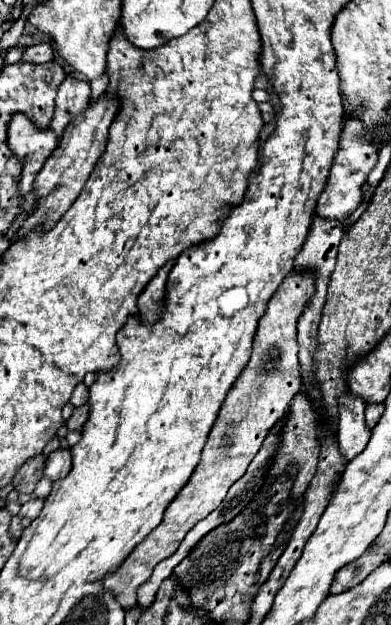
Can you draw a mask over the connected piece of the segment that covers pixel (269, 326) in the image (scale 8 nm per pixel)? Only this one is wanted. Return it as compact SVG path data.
M289 273L289 277L279 285L277 293L267 305L265 315L259 321L251 359L223 401L223 407L201 453L199 465L195 467L187 485L165 509L165 517L157 529L153 529L143 539L143 543L131 551L125 563L115 573L109 573L109 577L103 581L105 587L115 591L115 597L123 609L137 607L137 589L147 581L147 577L151 577L153 567L175 553L187 531L221 505L229 487L239 477L243 477L251 457L255 457L259 451L263 437L267 437L271 427L283 417L283 413L287 413L291 397L299 393L303 379L297 359L297 319L303 313L309 297L315 293L315 277L311 275L313 273Z

